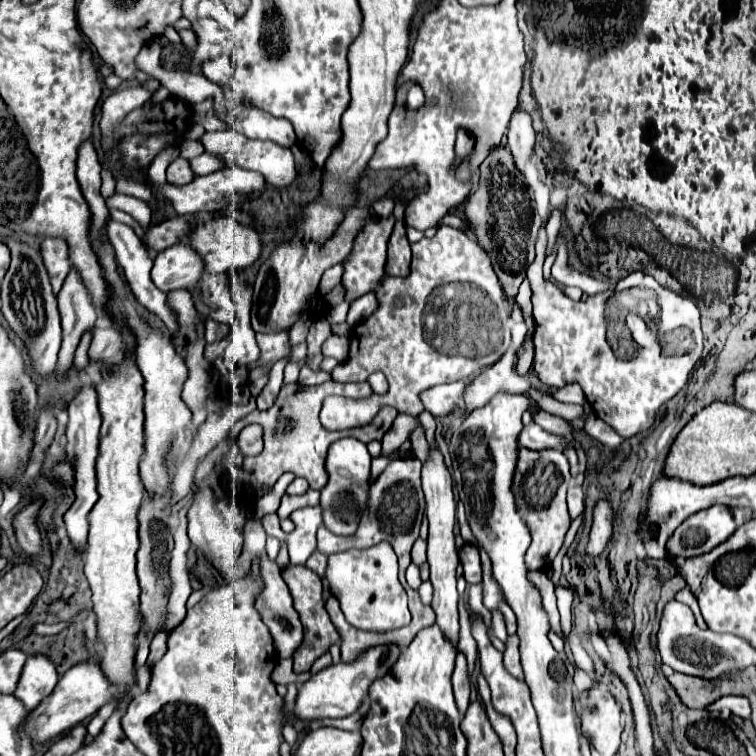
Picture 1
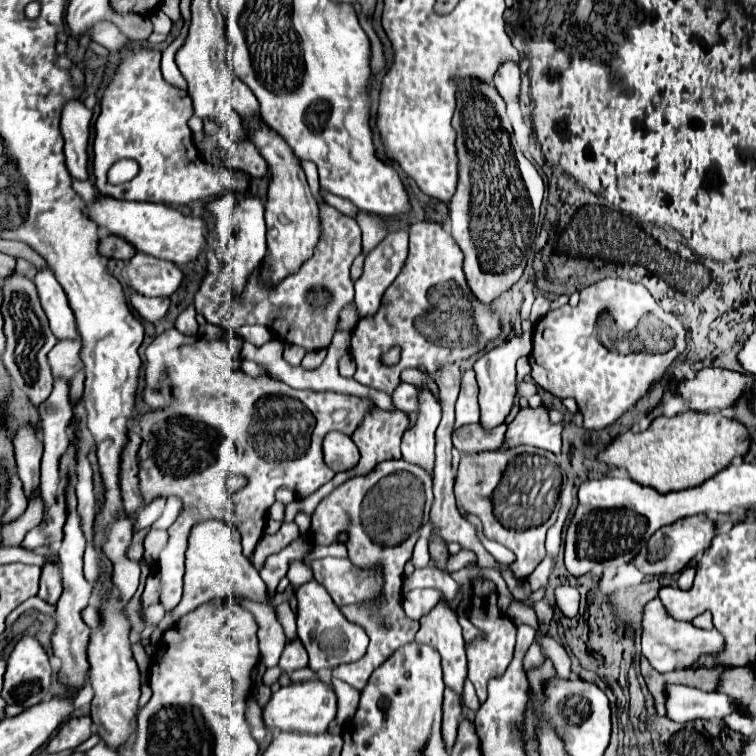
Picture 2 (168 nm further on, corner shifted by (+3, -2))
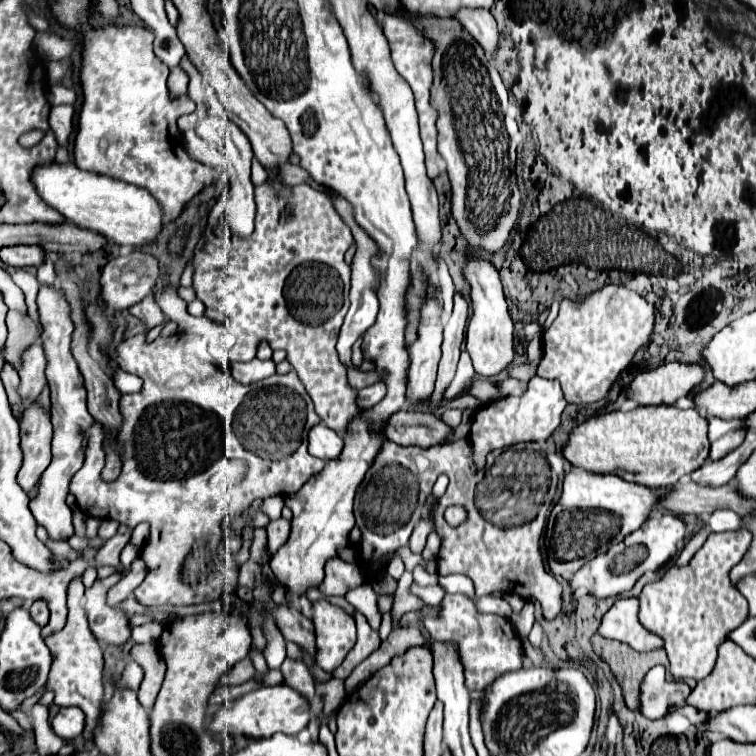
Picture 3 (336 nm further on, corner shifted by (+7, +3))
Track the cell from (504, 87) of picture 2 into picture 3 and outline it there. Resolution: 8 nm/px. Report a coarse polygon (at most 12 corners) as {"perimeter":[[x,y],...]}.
{"perimeter":[[460,9],[458,21],[494,59],[500,31],[486,9]]}

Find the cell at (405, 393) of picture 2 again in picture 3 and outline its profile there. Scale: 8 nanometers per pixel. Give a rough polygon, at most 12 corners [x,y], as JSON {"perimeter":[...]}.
{"perimeter":[[386,385],[358,391],[358,405],[372,407],[386,397]]}

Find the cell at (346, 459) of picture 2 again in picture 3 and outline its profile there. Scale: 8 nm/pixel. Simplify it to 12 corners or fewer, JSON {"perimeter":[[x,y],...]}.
{"perimeter":[[322,423],[308,433],[308,451],[324,461],[336,459],[342,437]]}

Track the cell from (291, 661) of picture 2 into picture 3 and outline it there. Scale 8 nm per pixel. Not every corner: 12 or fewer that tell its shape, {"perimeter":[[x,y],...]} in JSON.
{"perimeter":[[286,657],[284,681],[310,701],[314,679],[300,659]]}

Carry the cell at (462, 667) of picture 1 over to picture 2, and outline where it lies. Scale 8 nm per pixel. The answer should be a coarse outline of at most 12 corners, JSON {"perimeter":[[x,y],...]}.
{"perimeter":[[444,692],[442,740],[446,750],[456,740],[462,702]]}

